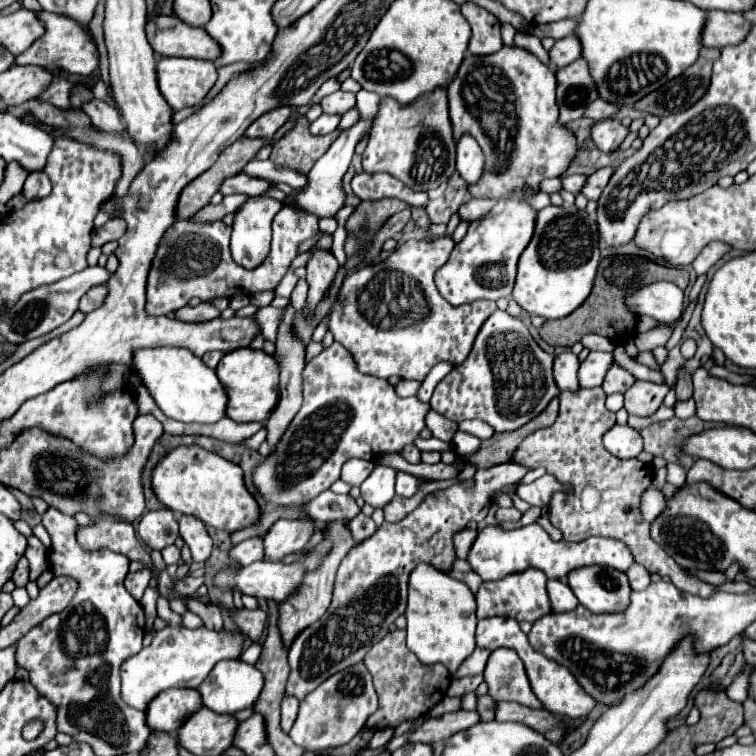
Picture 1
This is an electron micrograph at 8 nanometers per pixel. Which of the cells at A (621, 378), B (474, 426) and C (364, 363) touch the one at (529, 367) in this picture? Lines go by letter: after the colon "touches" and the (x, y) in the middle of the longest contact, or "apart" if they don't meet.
A: apart
B: touches (480, 419)
C: touches (474, 340)

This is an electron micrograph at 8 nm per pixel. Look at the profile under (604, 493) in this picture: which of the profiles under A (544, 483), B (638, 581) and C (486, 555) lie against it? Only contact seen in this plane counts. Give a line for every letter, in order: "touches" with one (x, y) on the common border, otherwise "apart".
A: touches (554, 477)
B: touches (643, 566)
C: touches (609, 539)

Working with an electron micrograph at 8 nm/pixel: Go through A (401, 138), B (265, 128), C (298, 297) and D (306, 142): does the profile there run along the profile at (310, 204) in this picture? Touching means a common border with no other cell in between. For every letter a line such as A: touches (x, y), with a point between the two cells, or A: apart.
A: touches (376, 117)
B: apart
C: apart
D: touches (326, 151)

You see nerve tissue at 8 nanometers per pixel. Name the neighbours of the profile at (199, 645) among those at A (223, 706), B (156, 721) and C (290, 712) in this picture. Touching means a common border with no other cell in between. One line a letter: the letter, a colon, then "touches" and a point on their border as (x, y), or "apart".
A: touches (214, 667)
B: touches (165, 690)
C: apart

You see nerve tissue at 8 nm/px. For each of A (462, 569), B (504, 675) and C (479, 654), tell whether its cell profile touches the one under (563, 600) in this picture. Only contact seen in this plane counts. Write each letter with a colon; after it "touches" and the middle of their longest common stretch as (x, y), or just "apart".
A: apart
B: apart
C: apart

